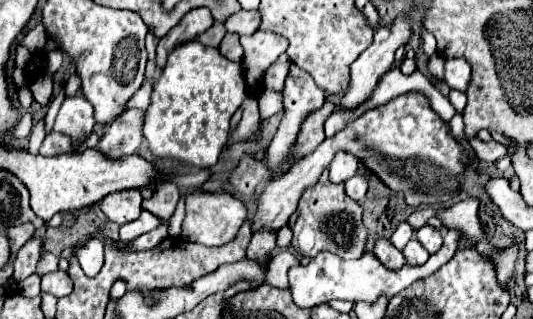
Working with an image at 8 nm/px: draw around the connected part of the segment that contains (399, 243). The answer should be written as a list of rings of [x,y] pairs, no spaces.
[[[398,224],[398,228],[396,228],[396,232],[392,234],[392,238],[390,238],[390,242],[398,248],[398,250],[402,250],[404,246],[406,246],[406,242],[412,238],[412,234],[414,234],[414,230],[408,226],[408,224]]]

